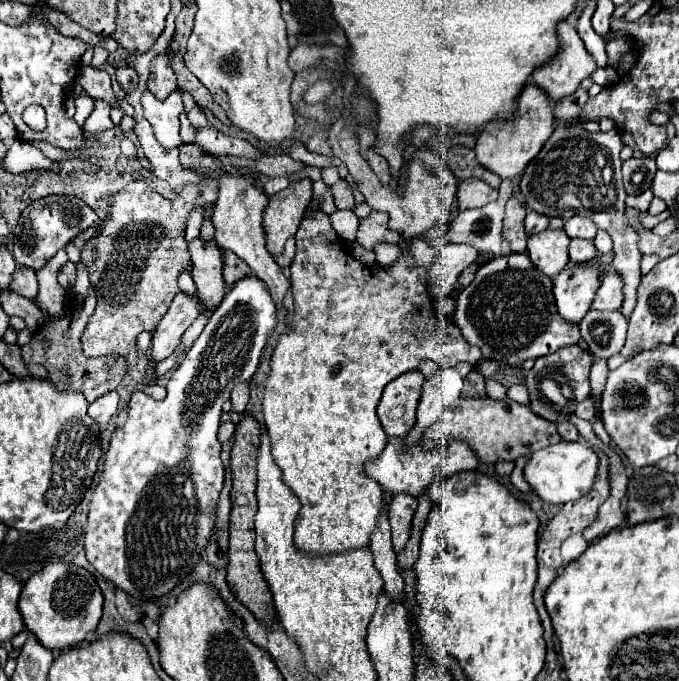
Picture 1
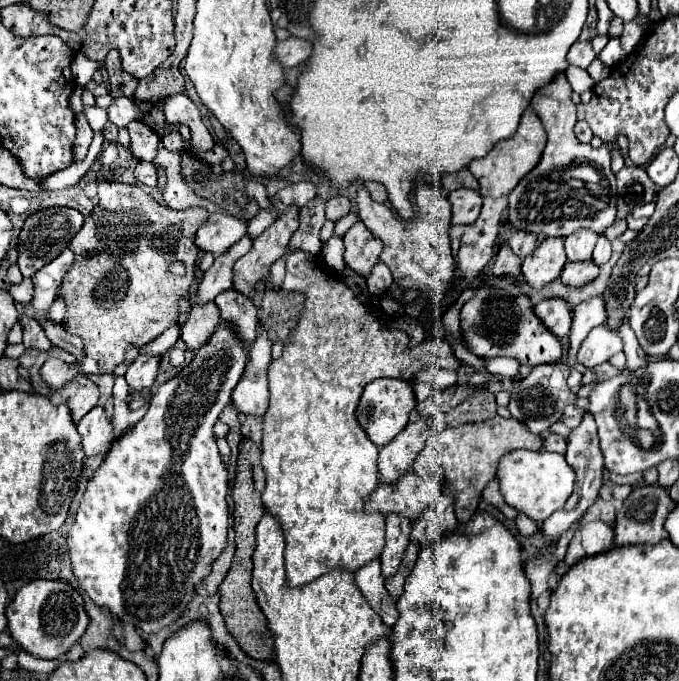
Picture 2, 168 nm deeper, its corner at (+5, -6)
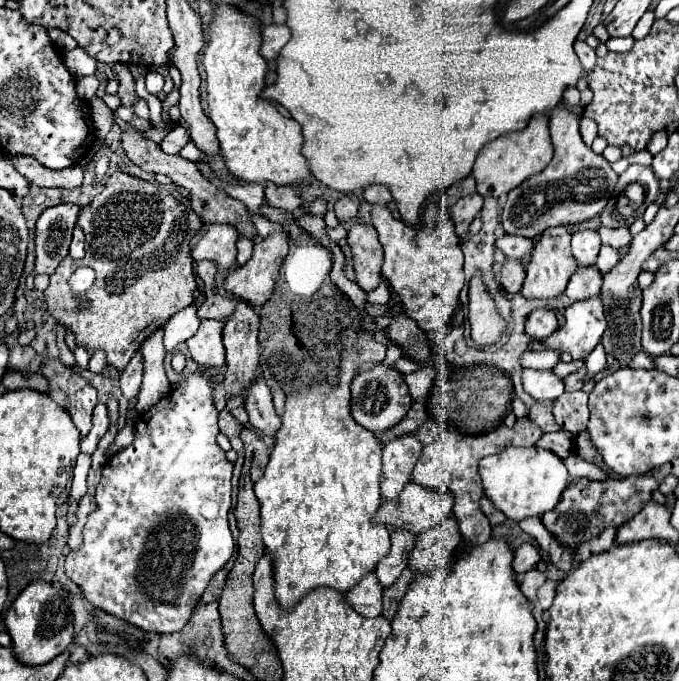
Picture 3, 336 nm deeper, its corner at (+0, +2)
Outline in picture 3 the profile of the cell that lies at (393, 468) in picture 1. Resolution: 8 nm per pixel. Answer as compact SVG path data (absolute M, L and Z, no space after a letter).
M409 481L397 499L381 503L373 523L381 523L389 529L407 529L409 533L413 533L417 537L417 535L437 527L441 521L445 521L451 515L453 515L453 497L451 495L443 495L435 489L427 489L427 487L421 487L413 481Z

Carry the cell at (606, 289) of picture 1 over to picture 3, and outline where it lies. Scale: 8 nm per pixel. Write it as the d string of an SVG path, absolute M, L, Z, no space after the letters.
M595 297L587 303L573 303L565 309L563 317L565 325L559 325L557 331L543 339L543 345L547 349L569 351L577 361L595 349L607 327L601 299Z

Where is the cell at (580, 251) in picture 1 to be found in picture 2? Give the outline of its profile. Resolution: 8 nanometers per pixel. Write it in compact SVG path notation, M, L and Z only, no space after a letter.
M592 259L588 261L578 261L578 263L566 263L560 279L568 285L574 285L574 287L580 287L588 281L592 281L594 277L598 275L598 265L594 265Z

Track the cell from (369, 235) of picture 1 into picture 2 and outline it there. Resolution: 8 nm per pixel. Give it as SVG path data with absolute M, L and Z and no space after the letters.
M356 221L344 235L346 241L346 253L344 261L350 269L354 269L358 275L368 277L372 267L380 261L382 243L378 237L374 237L372 231L362 221Z

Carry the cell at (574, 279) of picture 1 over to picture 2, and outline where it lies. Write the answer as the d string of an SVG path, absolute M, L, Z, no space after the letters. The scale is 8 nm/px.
M562 297L544 299L534 307L534 313L542 319L542 323L546 323L546 327L554 335L558 335L560 339L568 337L570 325L572 325L572 311L570 311L566 299L562 299Z

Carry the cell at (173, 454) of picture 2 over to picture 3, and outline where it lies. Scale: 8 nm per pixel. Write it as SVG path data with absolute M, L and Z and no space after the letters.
M203 371L191 373L189 377L185 377L181 383L177 383L173 387L173 391L169 393L167 399L161 399L157 405L153 405L149 411L141 413L135 421L135 441L121 449L119 453L113 455L111 461L105 463L103 473L101 473L101 481L95 487L95 509L93 513L89 513L89 519L85 523L83 529L83 547L79 551L71 551L71 555L65 559L65 571L69 575L69 579L73 579L81 589L83 595L89 603L103 607L103 611L129 621L131 625L147 631L147 633L175 633L181 631L181 627L187 623L187 619L191 617L199 597L203 595L205 587L209 585L211 577L229 561L229 557L233 555L233 537L229 531L229 523L227 523L227 513L231 507L231 473L233 473L233 465L225 459L225 451L219 449L217 445L217 435L219 435L219 427L217 427L217 409L213 405L213 397L211 397L211 379L207 379L207 375L203 375Z

